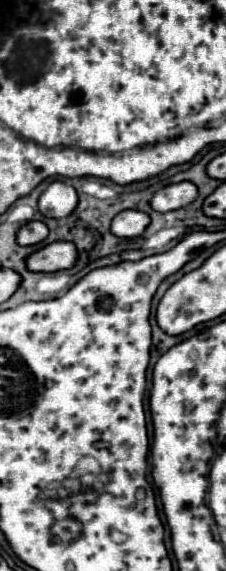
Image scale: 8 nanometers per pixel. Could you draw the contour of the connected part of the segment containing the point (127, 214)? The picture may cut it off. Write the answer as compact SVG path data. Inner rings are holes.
M127 209L127 211L121 211L119 215L115 215L115 219L111 223L111 231L117 237L133 239L133 237L139 237L145 231L147 225L149 225L149 215L147 213Z

